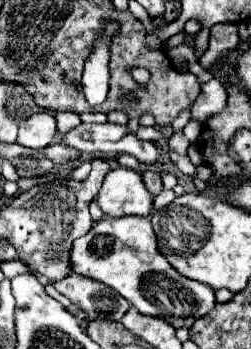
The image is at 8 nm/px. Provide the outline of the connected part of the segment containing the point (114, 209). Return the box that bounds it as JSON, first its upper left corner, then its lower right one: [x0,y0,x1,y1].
[97,168,153,216]

